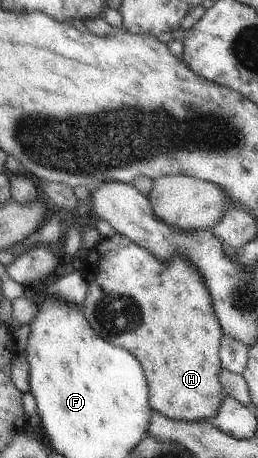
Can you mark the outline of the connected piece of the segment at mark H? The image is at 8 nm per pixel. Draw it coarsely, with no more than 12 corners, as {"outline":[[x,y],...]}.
{"outline":[[88,250],[84,315],[142,363],[150,408],[214,419],[223,333],[182,255]]}

